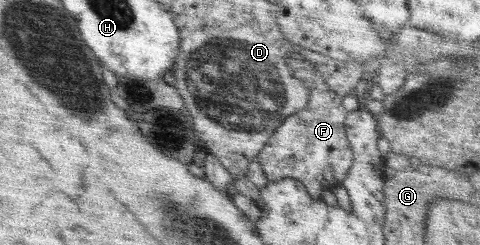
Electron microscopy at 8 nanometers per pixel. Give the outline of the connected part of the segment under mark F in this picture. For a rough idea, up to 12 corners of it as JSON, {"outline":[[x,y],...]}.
{"outline":[[302,55],[288,66],[309,105],[284,119],[257,158],[268,182],[299,180],[318,200],[353,154],[343,97]]}

